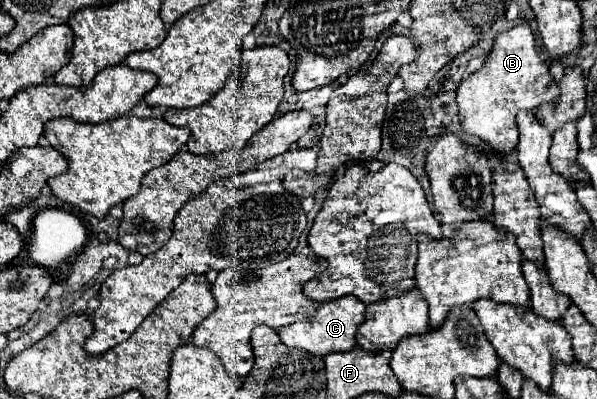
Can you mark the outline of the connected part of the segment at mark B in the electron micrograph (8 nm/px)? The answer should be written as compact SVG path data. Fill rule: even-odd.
M522 23L500 33L494 39L494 47L484 65L458 85L456 101L460 109L460 125L466 133L478 135L486 141L498 155L508 155L518 145L516 113L520 109L534 109L544 101L554 101L558 93L560 89L550 75L548 61L540 59L536 53L536 39L530 25Z

